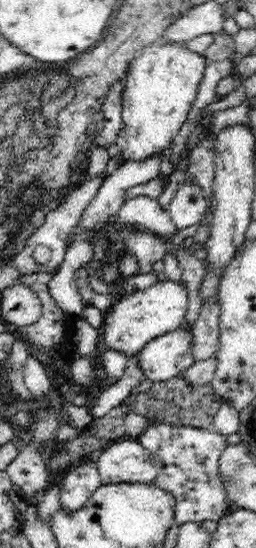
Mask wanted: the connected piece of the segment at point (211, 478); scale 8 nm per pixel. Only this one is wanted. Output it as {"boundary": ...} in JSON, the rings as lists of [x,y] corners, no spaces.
{"boundary":[[[159,423],[159,425],[148,425],[141,434],[143,437],[136,437],[138,441],[149,450],[154,461],[160,469],[157,480],[151,485],[167,492],[171,495],[174,510],[174,525],[181,528],[184,524],[190,522],[203,523],[206,521],[221,522],[234,508],[228,495],[222,471],[219,468],[219,461],[223,451],[230,445],[227,440],[228,435],[216,432],[213,429],[198,428],[191,426],[181,426],[174,423]]]}

